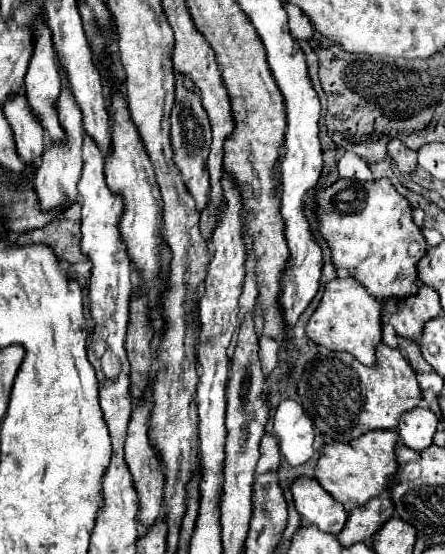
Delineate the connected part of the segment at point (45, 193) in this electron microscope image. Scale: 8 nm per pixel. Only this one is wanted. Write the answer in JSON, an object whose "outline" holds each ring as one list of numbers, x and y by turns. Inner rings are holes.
{"outline":[[61,73,61,93,57,99,57,115,59,123,65,131,65,139,61,143,49,143,41,155,41,163,35,169,35,191,41,201,41,209,49,211,61,205,71,205,77,201,77,181,81,177,83,159,81,159,81,145,83,145,83,117,81,109,77,109,77,103,73,101,73,95,69,93,69,85,65,79,65,73]]}

